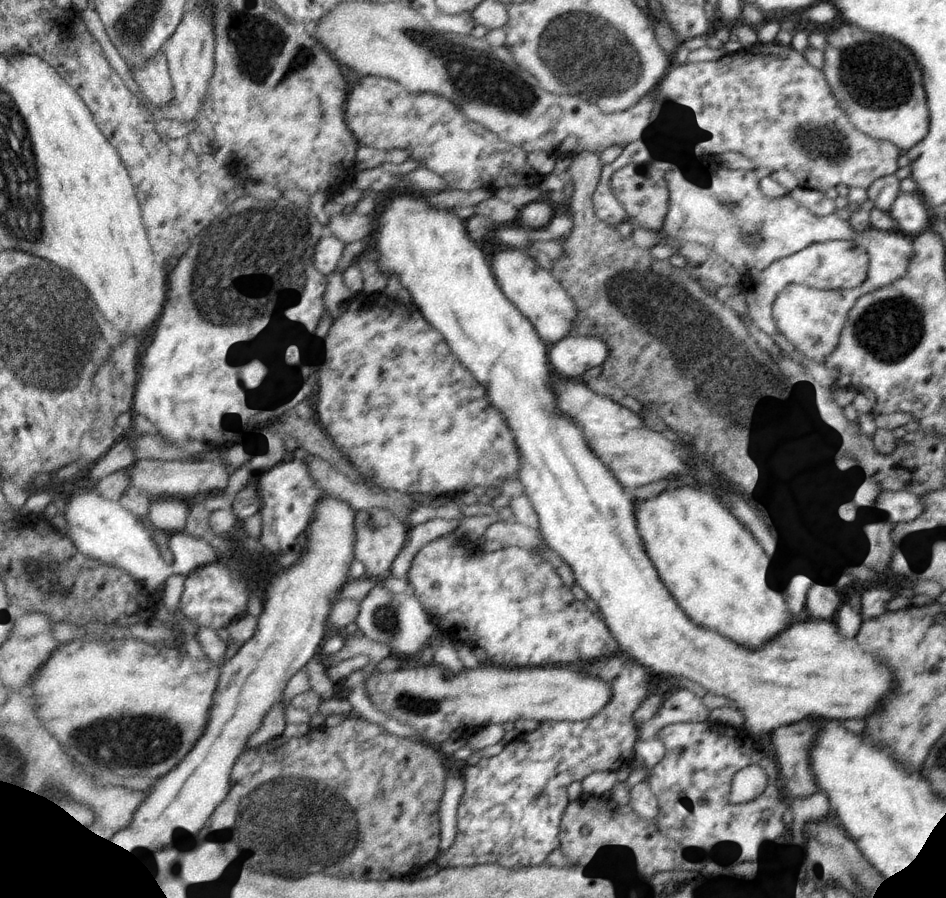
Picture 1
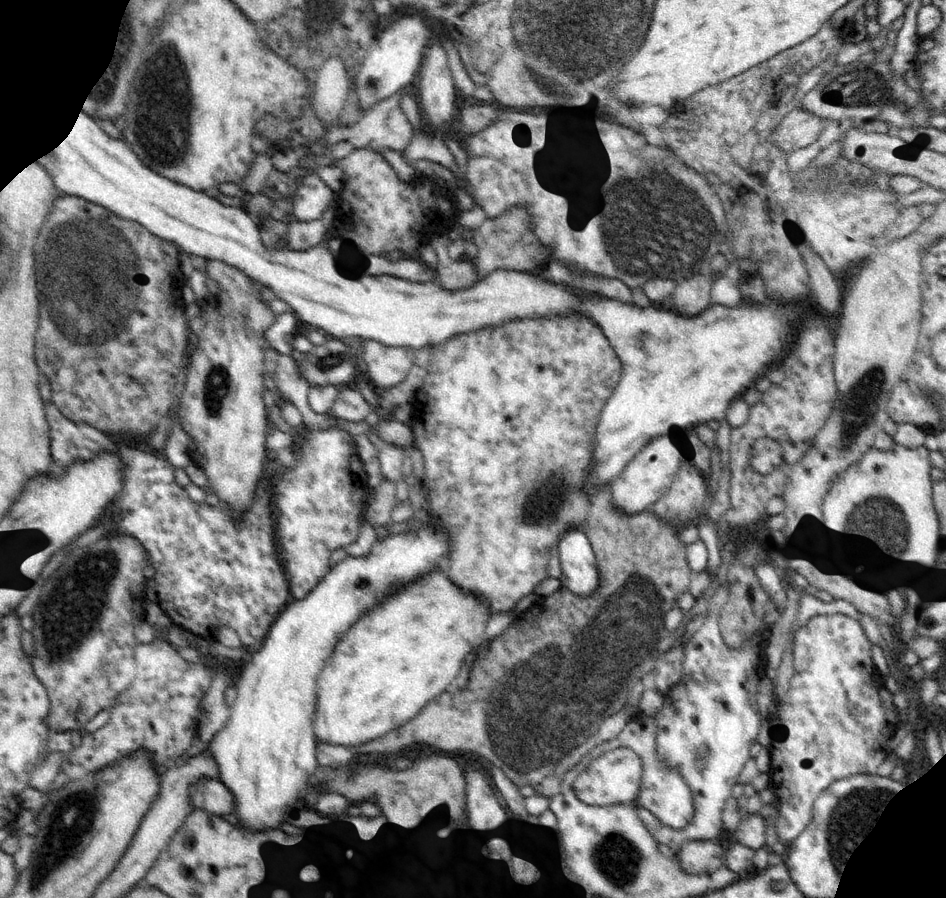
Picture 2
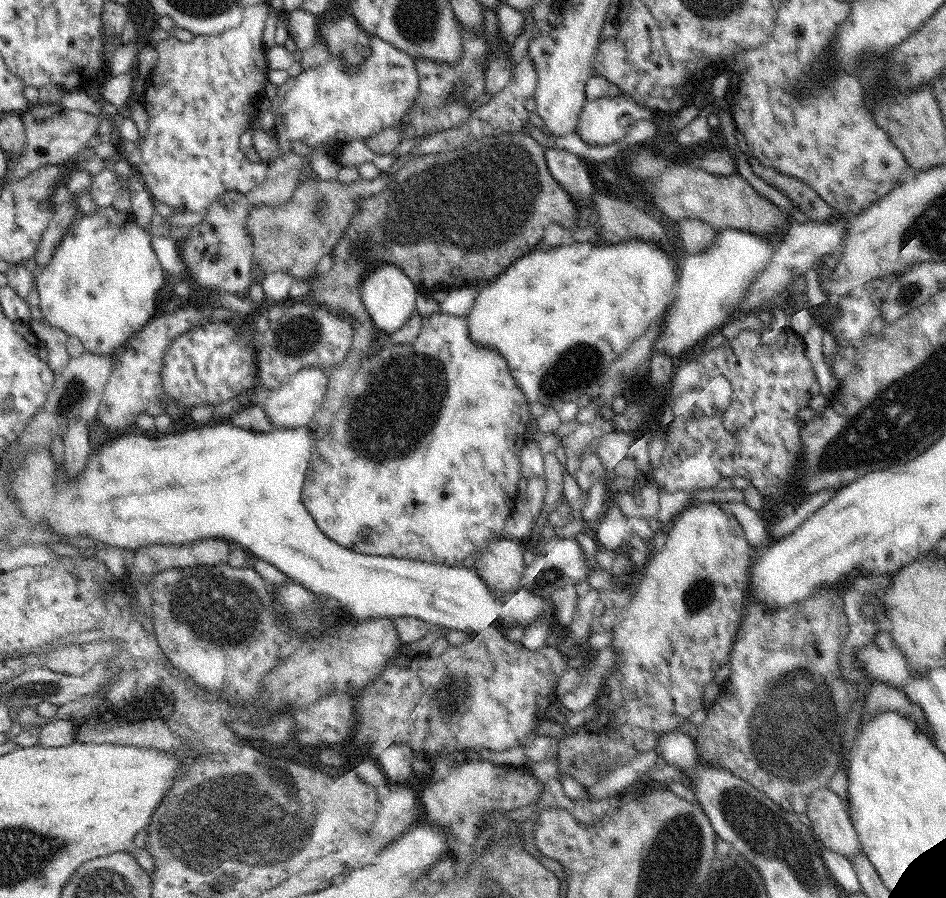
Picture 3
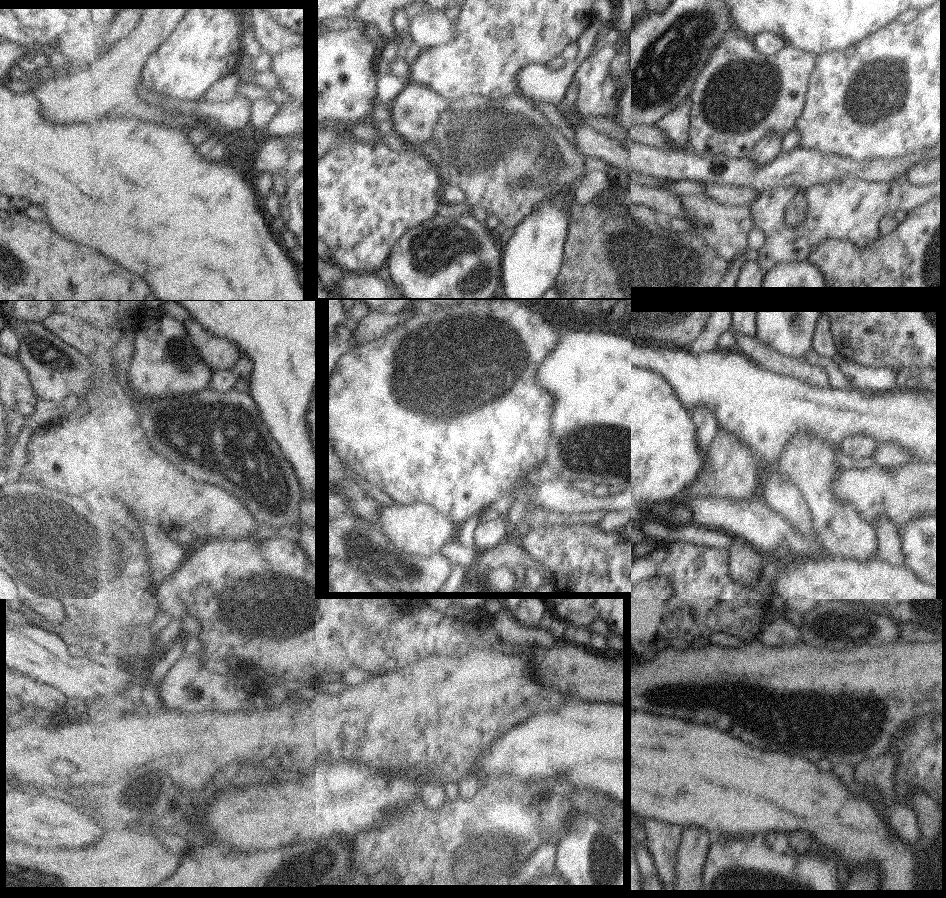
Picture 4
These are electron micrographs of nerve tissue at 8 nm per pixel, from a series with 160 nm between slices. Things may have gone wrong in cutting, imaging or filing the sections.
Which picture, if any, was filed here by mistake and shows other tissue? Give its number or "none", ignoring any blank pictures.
none

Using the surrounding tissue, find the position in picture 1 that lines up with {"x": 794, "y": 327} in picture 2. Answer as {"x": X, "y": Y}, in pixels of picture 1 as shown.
{"x": 369, "y": 122}

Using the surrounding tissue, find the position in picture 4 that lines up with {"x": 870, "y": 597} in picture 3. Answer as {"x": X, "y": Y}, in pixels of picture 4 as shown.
{"x": 639, "y": 822}

